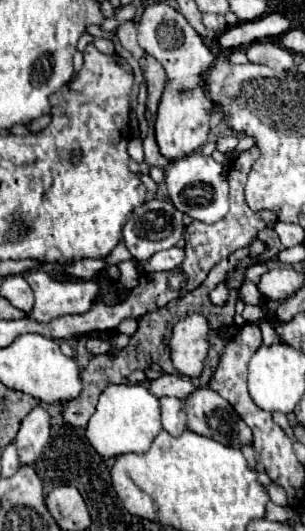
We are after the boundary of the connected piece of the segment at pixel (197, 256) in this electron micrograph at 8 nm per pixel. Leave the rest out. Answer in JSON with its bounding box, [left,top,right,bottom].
[181,146,277,292]

